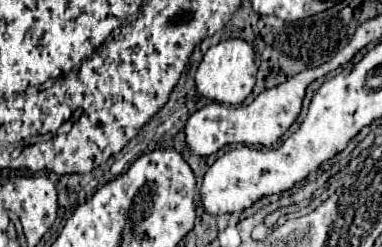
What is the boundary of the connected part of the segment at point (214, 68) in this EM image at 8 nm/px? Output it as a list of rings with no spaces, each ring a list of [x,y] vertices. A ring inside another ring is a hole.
[[[223,40],[217,46],[211,46],[195,74],[195,86],[197,92],[209,100],[221,102],[221,104],[241,104],[255,86],[255,52],[245,40]]]

